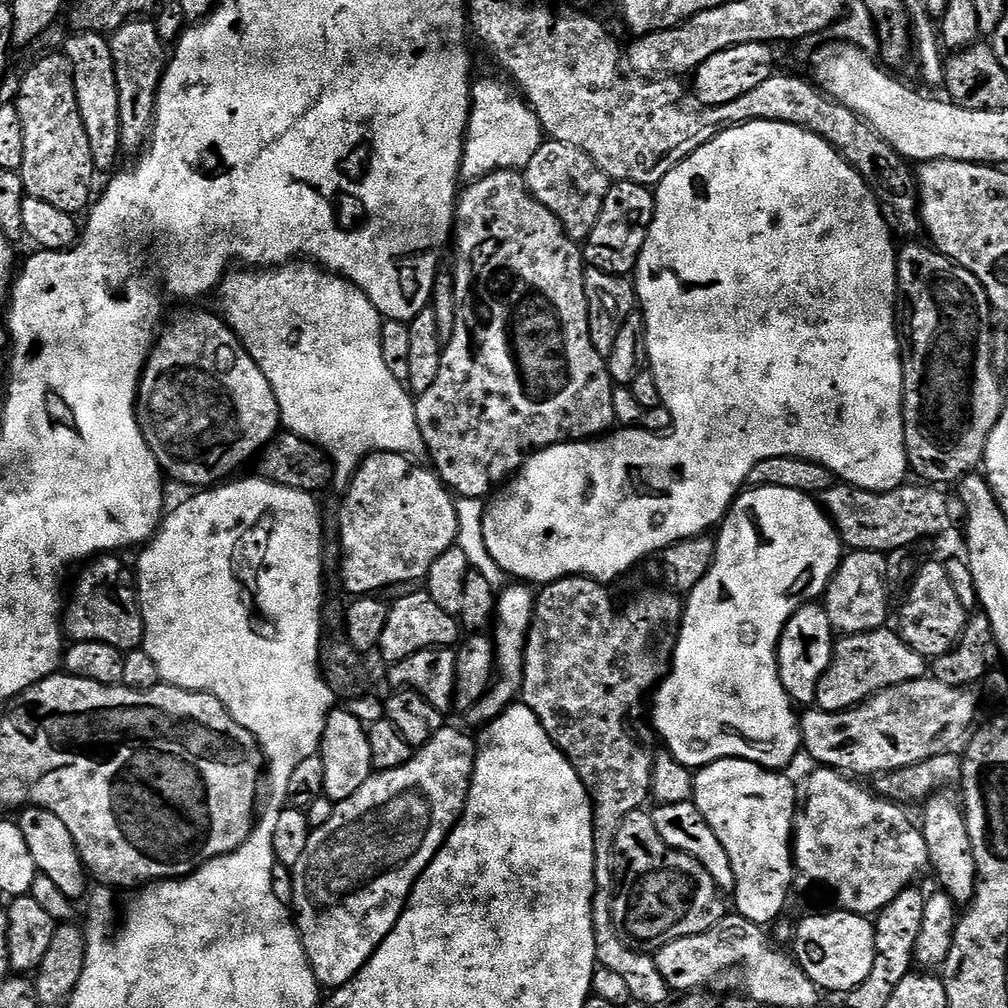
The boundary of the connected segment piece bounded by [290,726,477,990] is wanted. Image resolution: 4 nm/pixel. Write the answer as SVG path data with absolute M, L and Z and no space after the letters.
M445 726L442 730L438 730L438 734L434 734L434 738L430 738L430 742L426 742L426 746L413 751L410 762L406 762L406 766L398 766L398 770L386 770L385 772L373 771L372 775L366 778L366 782L363 782L362 786L355 790L350 798L335 803L336 809L334 814L330 814L330 822L312 830L310 842L306 842L306 850L302 853L302 858L298 858L298 862L292 868L294 898L290 908L294 913L296 928L300 931L300 941L306 950L306 958L314 970L316 982L321 989L335 990L346 982L350 982L350 978L354 978L358 974L358 970L362 970L362 966L366 966L366 962L378 950L380 943L388 937L390 930L394 930L398 918L404 913L404 907L408 905L408 896L416 884L416 879L424 873L426 866L436 857L438 850L447 840L448 835L452 833L452 829L455 828L457 820L464 814L464 807L472 789L472 775L476 765L476 746L477 741L473 737L471 740L466 733L459 732L452 726Z

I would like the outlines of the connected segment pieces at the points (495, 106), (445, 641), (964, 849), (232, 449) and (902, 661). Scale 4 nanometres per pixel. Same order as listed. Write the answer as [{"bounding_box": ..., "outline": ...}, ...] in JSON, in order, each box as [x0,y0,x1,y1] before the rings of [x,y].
[{"bounding_box":[460,79,546,182],"outline":[[[477,79],[472,86],[472,113],[468,119],[468,135],[464,141],[464,157],[460,163],[460,179],[471,182],[503,168],[523,170],[530,158],[538,154],[546,137],[536,113],[511,87],[496,80]]]},{"bounding_box":[378,591,462,666],"outline":[[[427,591],[408,592],[405,596],[398,597],[396,601],[391,601],[386,627],[382,630],[378,655],[385,660],[385,665],[391,666],[427,648],[452,648],[459,645],[461,639],[462,629],[457,617],[446,614],[446,610],[442,610],[442,606],[438,606],[438,602],[434,602],[434,598],[430,598]]]},{"bounding_box":[922,790,976,906],"outline":[[[948,790],[933,792],[927,800],[923,801],[924,824],[922,820],[922,831],[926,838],[926,850],[928,851],[928,863],[931,871],[936,871],[936,876],[940,879],[939,887],[953,900],[957,906],[966,906],[972,901],[972,896],[976,892],[976,867],[974,866],[974,850],[970,846],[970,834],[964,821],[964,809],[961,801],[956,800],[948,793]]]},{"bounding_box":[136,311,282,490],"outline":[[[215,311],[213,312],[180,312],[169,322],[168,329],[166,329],[166,324],[163,331],[159,333],[156,343],[153,344],[152,351],[148,354],[148,361],[144,364],[144,372],[140,375],[140,395],[136,401],[136,417],[144,435],[144,441],[150,446],[161,469],[171,479],[173,476],[174,479],[181,480],[184,484],[197,484],[195,487],[200,490],[219,485],[221,482],[235,477],[237,475],[236,467],[246,463],[252,455],[253,459],[257,454],[263,452],[270,441],[276,439],[282,428],[278,398],[274,398],[274,390],[270,386],[266,374],[262,374],[258,362],[254,362],[254,358],[250,358],[250,354],[242,346],[239,338],[232,333],[227,323]]]},{"bounding_box":[815,626,929,712],"outline":[[[885,626],[853,636],[840,636],[832,649],[832,661],[816,683],[815,707],[827,712],[854,708],[876,693],[902,682],[923,680],[929,675],[929,661],[900,637],[899,631]]]}]

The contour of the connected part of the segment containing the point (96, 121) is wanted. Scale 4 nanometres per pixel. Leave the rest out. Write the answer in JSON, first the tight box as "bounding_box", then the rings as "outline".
{"bounding_box":[62,30,122,173],"outline":[[[76,30],[67,37],[62,48],[72,64],[78,110],[82,114],[82,126],[86,126],[86,138],[90,138],[90,154],[94,158],[94,166],[101,173],[111,173],[117,167],[116,159],[122,156],[122,149],[118,122],[118,82],[114,74],[109,37],[102,32]]]}

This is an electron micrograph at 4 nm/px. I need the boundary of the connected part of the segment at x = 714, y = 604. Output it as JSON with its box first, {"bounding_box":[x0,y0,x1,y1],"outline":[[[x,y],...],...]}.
{"bounding_box":[650,487,842,770],"outline":[[[749,487],[747,490],[741,491],[740,495],[733,500],[728,515],[719,525],[719,532],[720,536],[715,537],[716,553],[710,570],[702,578],[702,582],[695,584],[691,592],[687,593],[684,616],[680,619],[680,632],[676,635],[676,649],[672,655],[672,667],[668,669],[668,675],[660,681],[650,700],[650,724],[662,744],[668,747],[665,748],[667,755],[682,762],[682,766],[687,768],[699,770],[716,760],[749,760],[755,764],[760,764],[763,768],[784,770],[787,769],[787,764],[796,755],[801,755],[802,741],[797,709],[794,707],[792,699],[786,694],[778,674],[776,647],[788,619],[802,605],[819,601],[825,590],[828,589],[828,583],[832,580],[832,575],[838,570],[842,559],[840,536],[836,533],[832,519],[827,516],[824,509],[809,493],[786,490],[785,488]]]}

